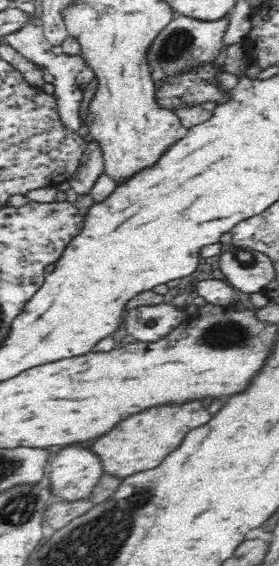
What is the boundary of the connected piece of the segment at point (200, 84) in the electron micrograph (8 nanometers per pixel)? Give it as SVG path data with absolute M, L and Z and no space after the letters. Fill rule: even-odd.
M210 63L205 67L199 68L196 73L188 73L176 78L176 81L166 81L162 91L157 93L156 97L163 106L173 111L180 102L186 104L197 104L208 100L216 100L222 104L227 100L230 93L222 93L217 85L213 83L213 77L221 68L214 68Z

